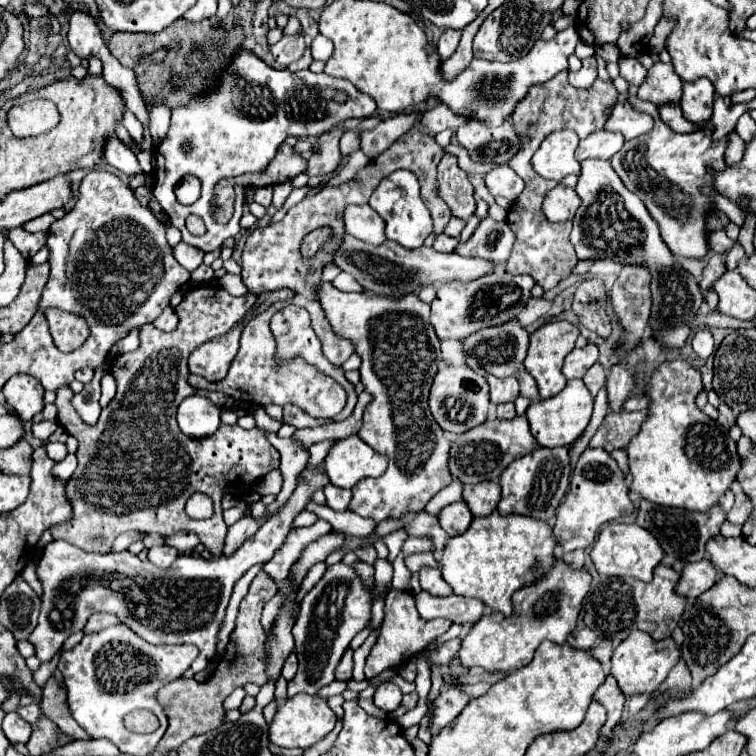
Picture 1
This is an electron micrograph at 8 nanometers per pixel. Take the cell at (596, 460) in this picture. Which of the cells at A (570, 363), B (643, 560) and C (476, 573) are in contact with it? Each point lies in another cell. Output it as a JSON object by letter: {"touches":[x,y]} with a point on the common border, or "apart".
{"A":"apart","B":{"touches":[604,525]},"C":{"touches":[553,535]}}

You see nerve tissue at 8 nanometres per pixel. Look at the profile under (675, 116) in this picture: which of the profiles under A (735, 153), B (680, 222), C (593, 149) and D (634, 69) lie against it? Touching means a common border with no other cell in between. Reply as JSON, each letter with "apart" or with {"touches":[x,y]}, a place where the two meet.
{"A":"apart","B":{"touches":[671,128]},"C":"apart","D":"apart"}

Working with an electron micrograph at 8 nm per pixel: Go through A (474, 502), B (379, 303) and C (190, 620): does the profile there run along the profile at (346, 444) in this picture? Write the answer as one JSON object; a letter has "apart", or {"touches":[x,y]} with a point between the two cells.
{"A":"apart","B":{"touches":[375,450]},"C":{"touches":[324,473]}}

